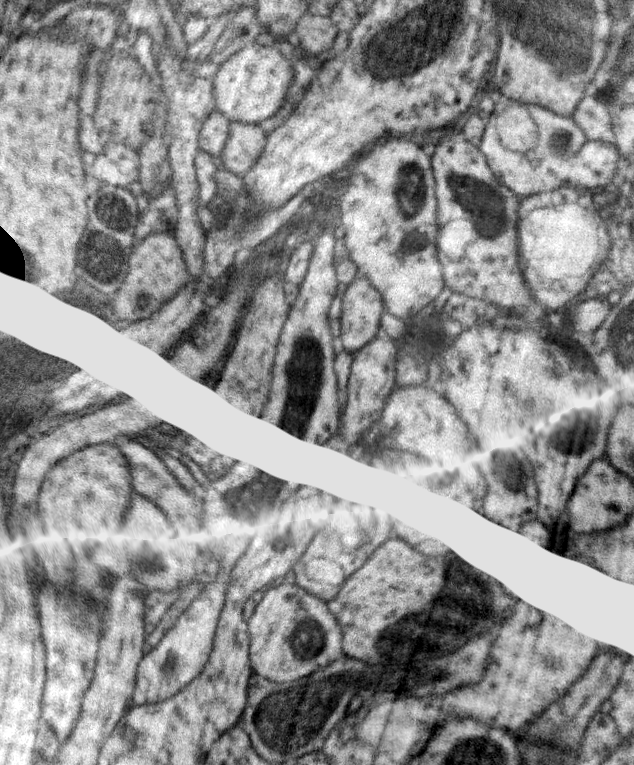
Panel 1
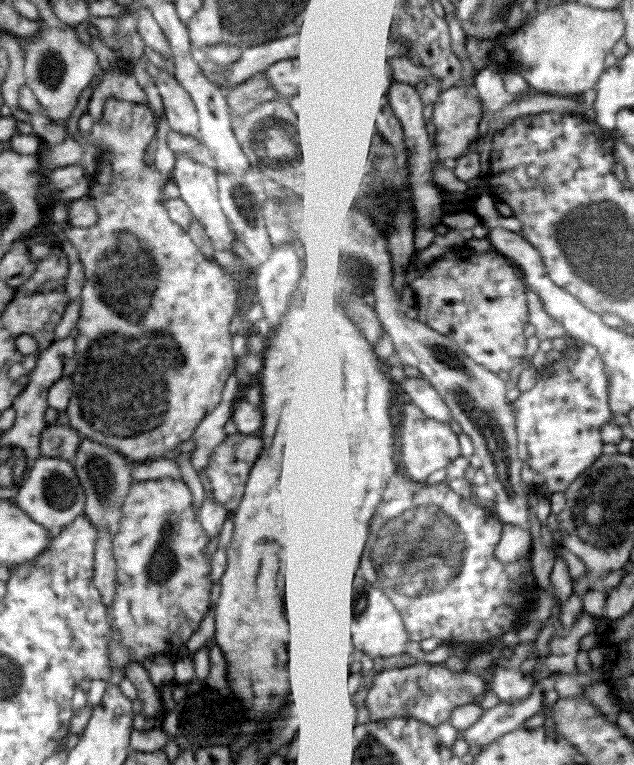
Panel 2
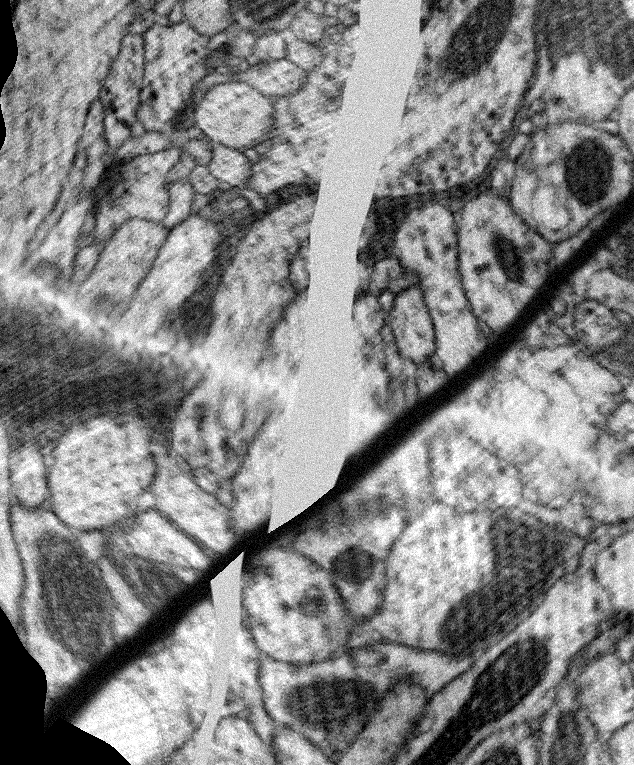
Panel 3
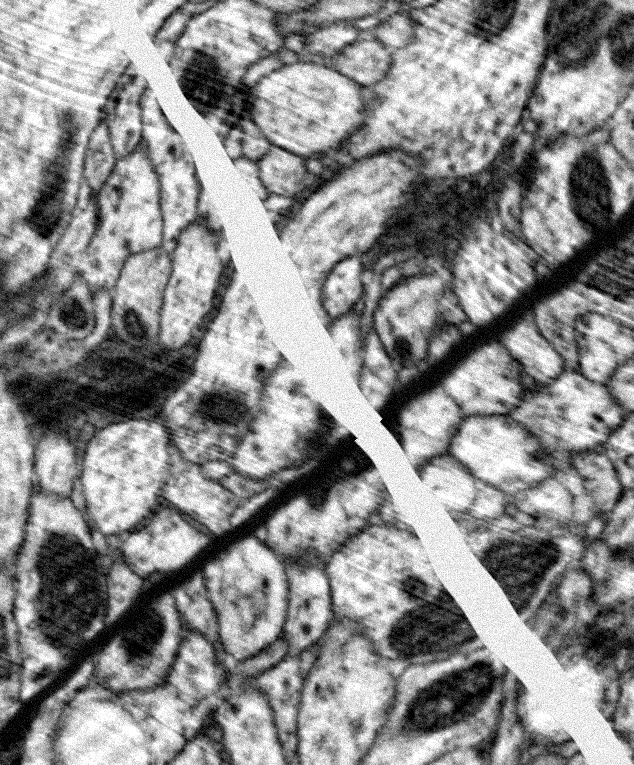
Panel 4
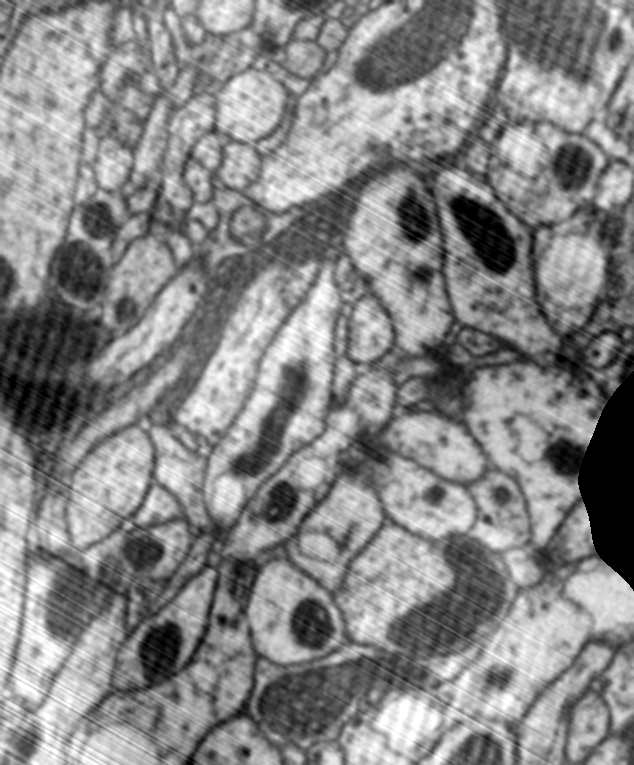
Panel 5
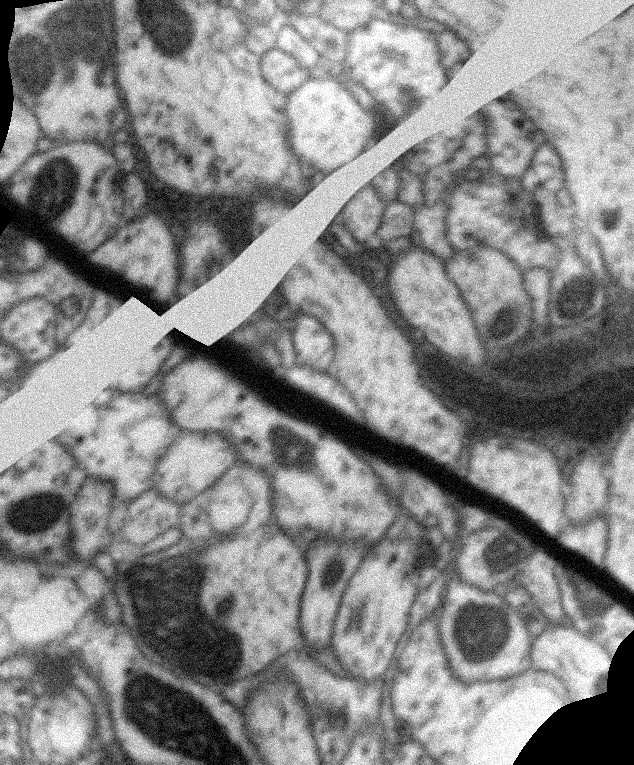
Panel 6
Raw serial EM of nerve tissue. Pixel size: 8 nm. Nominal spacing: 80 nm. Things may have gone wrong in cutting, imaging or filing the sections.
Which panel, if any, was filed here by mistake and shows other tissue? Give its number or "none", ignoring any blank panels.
2

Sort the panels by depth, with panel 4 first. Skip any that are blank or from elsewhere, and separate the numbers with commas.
4, 6, 3, 5, 1

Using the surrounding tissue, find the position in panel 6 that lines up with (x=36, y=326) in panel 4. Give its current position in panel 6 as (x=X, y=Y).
(x=613, y=311)

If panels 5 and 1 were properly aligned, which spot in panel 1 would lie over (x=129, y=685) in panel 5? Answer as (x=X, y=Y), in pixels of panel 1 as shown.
(x=148, y=703)

